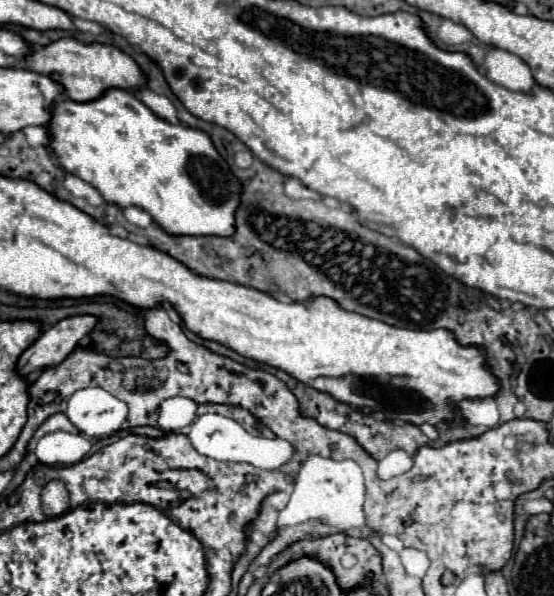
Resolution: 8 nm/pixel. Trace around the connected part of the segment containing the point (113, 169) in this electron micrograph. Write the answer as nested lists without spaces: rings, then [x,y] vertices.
[[[107,89],[99,99],[93,99],[93,101],[85,101],[85,103],[77,103],[77,101],[71,101],[71,99],[57,99],[53,105],[51,105],[51,119],[47,123],[47,131],[49,131],[49,137],[51,137],[51,143],[49,143],[49,149],[53,151],[55,159],[59,161],[59,165],[67,171],[67,173],[73,173],[77,177],[81,177],[85,183],[93,185],[105,201],[109,203],[115,203],[119,207],[129,207],[129,205],[135,205],[135,207],[141,207],[145,209],[167,233],[171,235],[219,235],[219,237],[229,237],[235,233],[235,209],[239,205],[239,193],[241,193],[241,183],[235,179],[235,175],[229,171],[225,159],[217,153],[217,149],[213,147],[211,139],[207,133],[203,133],[201,129],[193,129],[193,127],[185,127],[185,125],[179,125],[179,123],[169,123],[161,117],[157,117],[151,109],[147,109],[139,99],[135,99],[129,91],[125,89]]]

